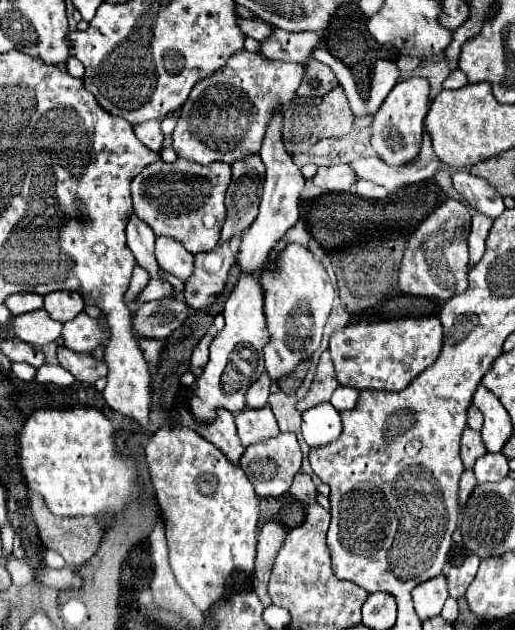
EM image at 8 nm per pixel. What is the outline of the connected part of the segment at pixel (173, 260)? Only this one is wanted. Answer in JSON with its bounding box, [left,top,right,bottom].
[156,237,194,281]

